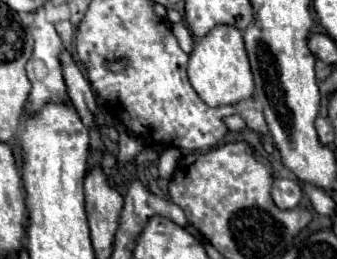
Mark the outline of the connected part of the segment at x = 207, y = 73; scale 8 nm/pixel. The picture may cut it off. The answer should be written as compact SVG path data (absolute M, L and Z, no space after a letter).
M218 24L214 26L204 38L198 38L194 42L194 48L190 52L188 60L188 80L196 94L208 104L208 106L224 106L224 104L236 104L240 100L252 98L254 94L254 80L250 72L250 62L244 50L242 32L236 26Z

